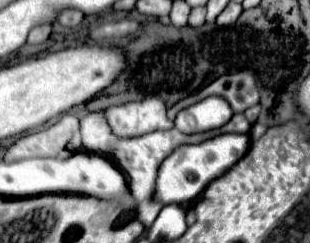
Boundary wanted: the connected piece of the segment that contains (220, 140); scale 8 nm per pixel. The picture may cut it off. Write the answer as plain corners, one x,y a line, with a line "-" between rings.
225,133
225,135
217,135
213,139
207,139
203,143
197,143
197,145
177,147
159,167
155,199
159,199
163,205
191,203
205,189
205,185
209,185
209,181
221,177
247,151
249,151
249,135
241,135
241,133
239,135

